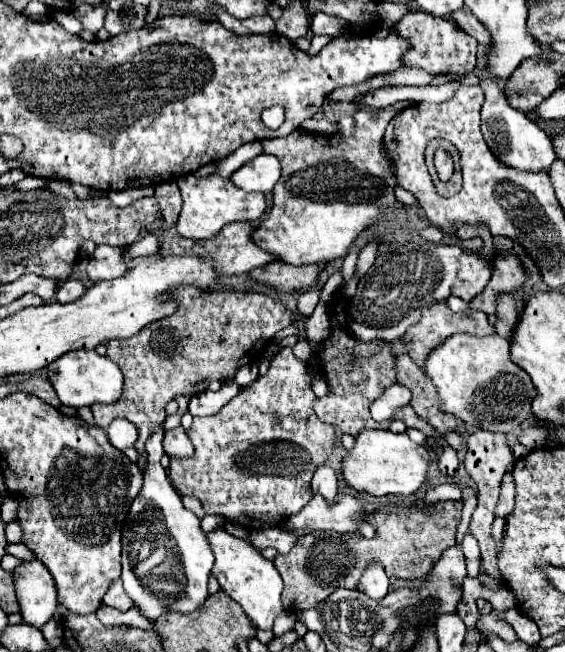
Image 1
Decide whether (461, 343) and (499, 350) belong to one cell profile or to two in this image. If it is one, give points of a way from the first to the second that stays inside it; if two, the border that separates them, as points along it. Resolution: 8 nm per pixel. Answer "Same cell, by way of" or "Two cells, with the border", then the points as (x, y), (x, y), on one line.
Same cell, by way of (480, 351)

